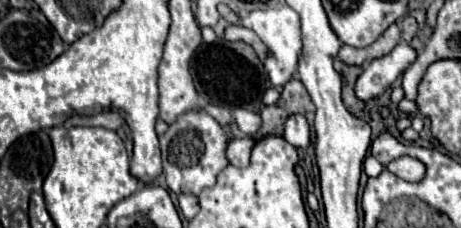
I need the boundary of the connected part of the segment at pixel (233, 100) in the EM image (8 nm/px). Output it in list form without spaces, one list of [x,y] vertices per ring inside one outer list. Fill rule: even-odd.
[[[224,39],[212,45],[202,43],[190,63],[190,73],[198,93],[206,95],[210,103],[220,107],[244,107],[248,111],[260,113],[266,91],[266,69],[250,45],[242,41],[230,43]]]

